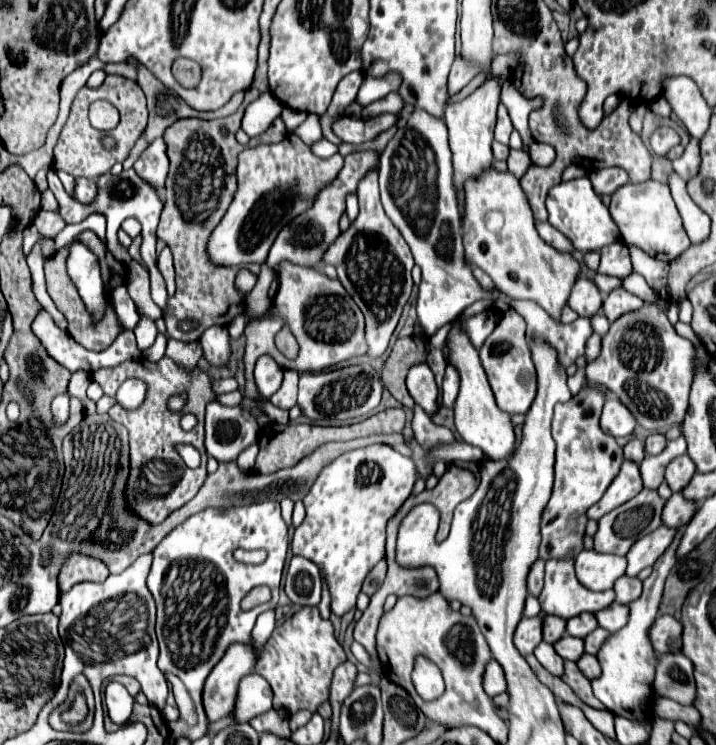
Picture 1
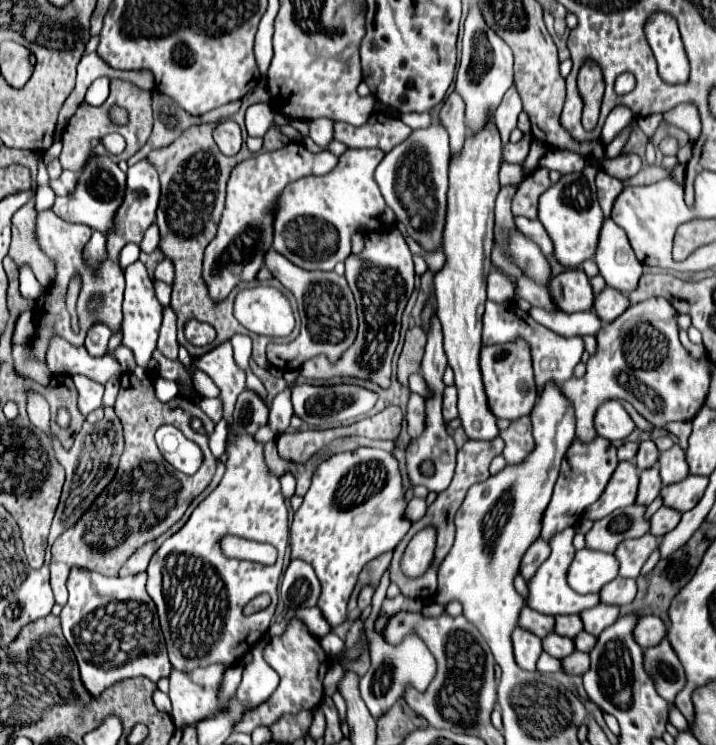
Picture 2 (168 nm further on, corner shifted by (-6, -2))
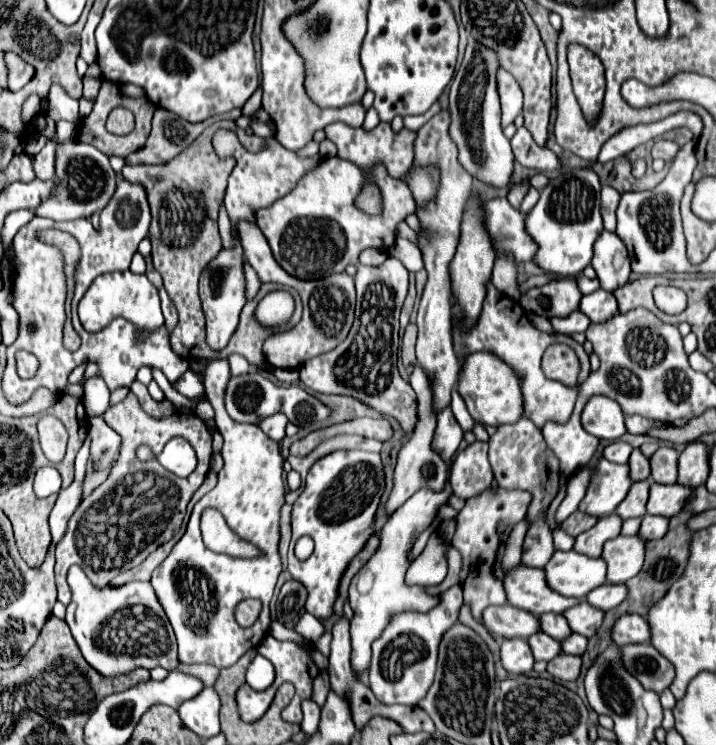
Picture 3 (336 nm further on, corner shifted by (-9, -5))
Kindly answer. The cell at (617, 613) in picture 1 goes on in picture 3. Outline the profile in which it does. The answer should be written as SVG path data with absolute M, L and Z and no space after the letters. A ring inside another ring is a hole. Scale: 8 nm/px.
M584 601L584 603L568 609L564 613L564 617L568 619L574 633L580 633L584 637L592 637L592 635L596 635L596 631L600 629L600 625L604 621L604 611L592 607L590 603Z

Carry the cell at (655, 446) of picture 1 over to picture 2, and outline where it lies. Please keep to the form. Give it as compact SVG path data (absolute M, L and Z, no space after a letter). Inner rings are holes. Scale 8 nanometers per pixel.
M651 440L641 442L641 444L639 444L639 452L637 452L637 456L635 456L635 464L637 464L639 470L651 468L651 466L657 464L657 456L659 456L659 450L657 450L657 446L655 446Z

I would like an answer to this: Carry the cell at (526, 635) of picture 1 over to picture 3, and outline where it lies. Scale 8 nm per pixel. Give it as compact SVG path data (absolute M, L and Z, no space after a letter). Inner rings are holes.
M504 639L500 643L500 657L504 669L514 675L530 673L534 667L532 649L528 647L526 639Z

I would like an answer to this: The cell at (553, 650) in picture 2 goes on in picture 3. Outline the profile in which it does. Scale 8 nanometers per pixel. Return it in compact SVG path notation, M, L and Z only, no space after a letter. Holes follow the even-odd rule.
M542 631L536 633L536 635L532 635L528 639L528 643L530 643L530 649L532 649L536 661L550 661L556 655L560 655L560 641L552 639L550 635L546 635Z

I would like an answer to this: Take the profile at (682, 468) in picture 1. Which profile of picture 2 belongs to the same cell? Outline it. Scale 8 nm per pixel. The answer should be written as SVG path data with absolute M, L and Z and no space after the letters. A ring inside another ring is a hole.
M673 446L659 454L659 476L663 484L675 484L677 480L683 480L689 476L689 468L685 464L685 452L681 446Z

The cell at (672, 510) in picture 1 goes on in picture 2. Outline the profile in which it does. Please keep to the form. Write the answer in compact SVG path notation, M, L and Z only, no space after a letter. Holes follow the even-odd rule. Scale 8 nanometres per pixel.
M661 506L661 508L651 516L651 520L649 520L649 524L651 524L651 530L649 530L649 532L651 532L653 536L663 538L667 532L671 532L671 530L679 524L679 518L681 518L681 512L673 510L673 508Z

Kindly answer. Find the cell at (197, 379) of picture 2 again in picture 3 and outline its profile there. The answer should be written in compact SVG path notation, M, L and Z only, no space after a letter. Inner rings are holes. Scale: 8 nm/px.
M188 369L184 373L184 377L174 385L182 395L190 397L190 399L202 399L206 395L204 391L204 383L202 383L202 377L198 373L194 373L192 369Z

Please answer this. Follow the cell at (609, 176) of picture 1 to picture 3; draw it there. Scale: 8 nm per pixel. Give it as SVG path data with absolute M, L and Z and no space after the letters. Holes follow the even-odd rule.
M604 185L602 187L602 219L604 229L614 231L616 229L616 207L620 203L620 193L614 187Z

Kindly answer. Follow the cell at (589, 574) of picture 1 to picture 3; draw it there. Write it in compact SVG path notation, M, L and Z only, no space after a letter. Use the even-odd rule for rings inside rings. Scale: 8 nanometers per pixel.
M556 551L548 565L544 567L548 585L564 597L586 597L592 589L606 583L606 567L604 559L592 559L588 555L580 555L576 551Z

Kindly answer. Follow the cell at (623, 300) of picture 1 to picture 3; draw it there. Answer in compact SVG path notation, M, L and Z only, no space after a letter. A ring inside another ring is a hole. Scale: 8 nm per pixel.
M598 289L592 295L582 297L580 311L586 313L592 323L604 323L618 313L618 303L616 303L616 297L612 293Z

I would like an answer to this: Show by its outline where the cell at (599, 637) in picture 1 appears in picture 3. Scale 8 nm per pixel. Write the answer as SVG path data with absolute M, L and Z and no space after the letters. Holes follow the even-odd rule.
M572 633L568 639L562 641L562 651L570 655L584 655L586 647L588 647L588 639L578 633Z

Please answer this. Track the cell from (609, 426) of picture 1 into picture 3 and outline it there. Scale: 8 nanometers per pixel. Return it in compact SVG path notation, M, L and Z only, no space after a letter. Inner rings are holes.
M594 397L592 403L584 407L582 425L590 435L606 441L616 441L626 433L624 411L608 397Z

